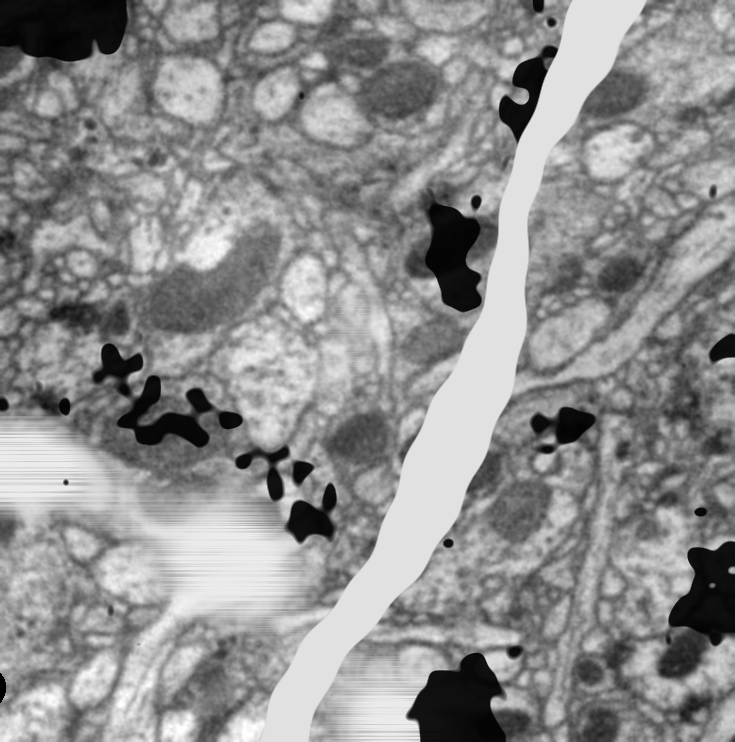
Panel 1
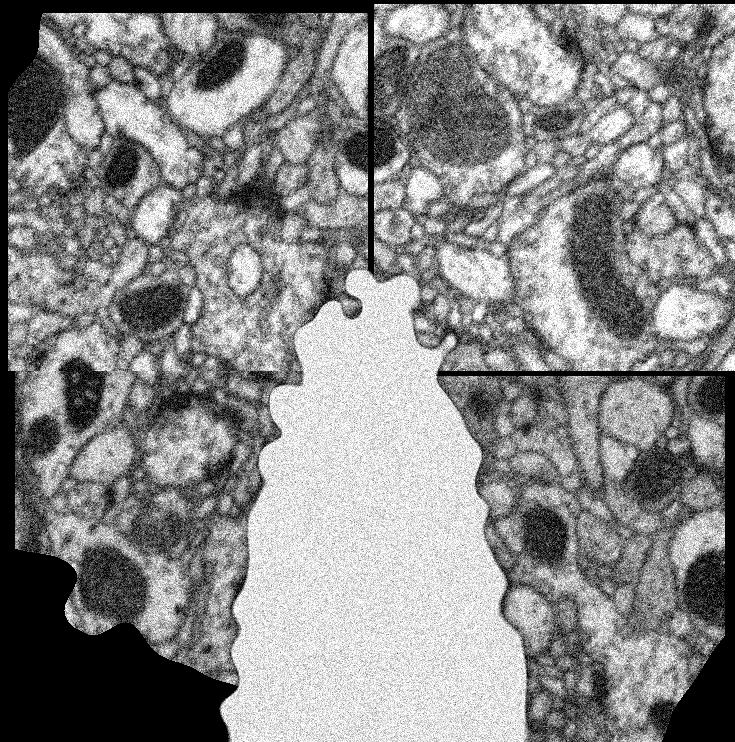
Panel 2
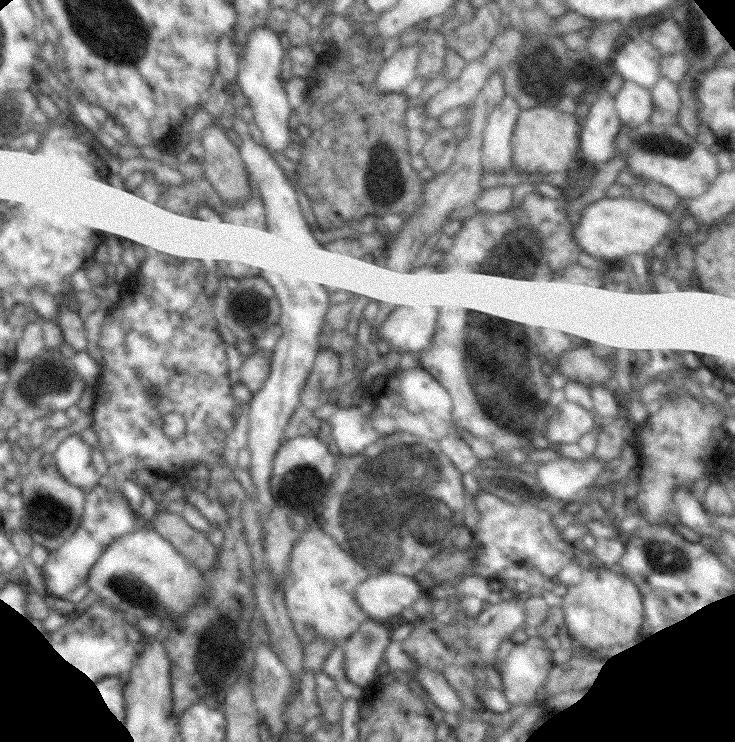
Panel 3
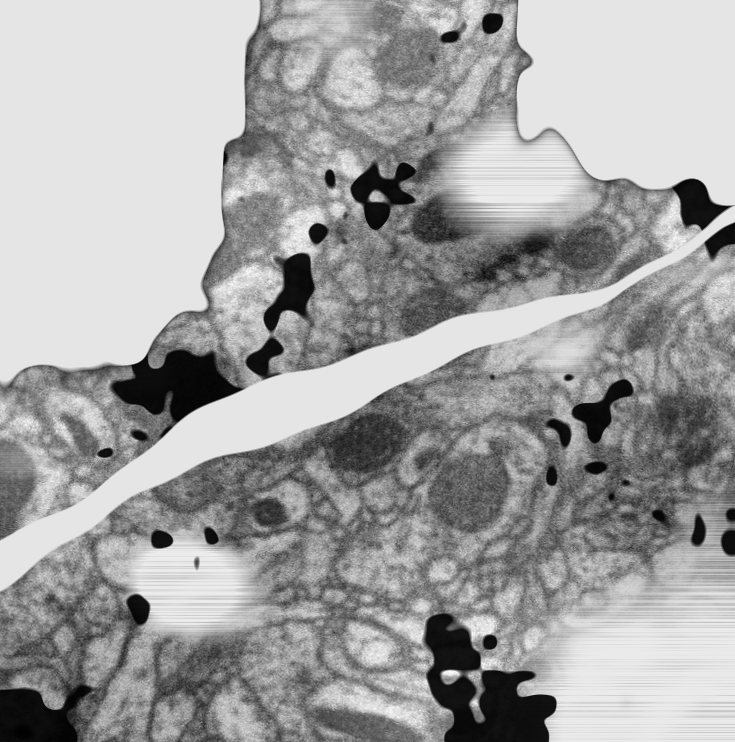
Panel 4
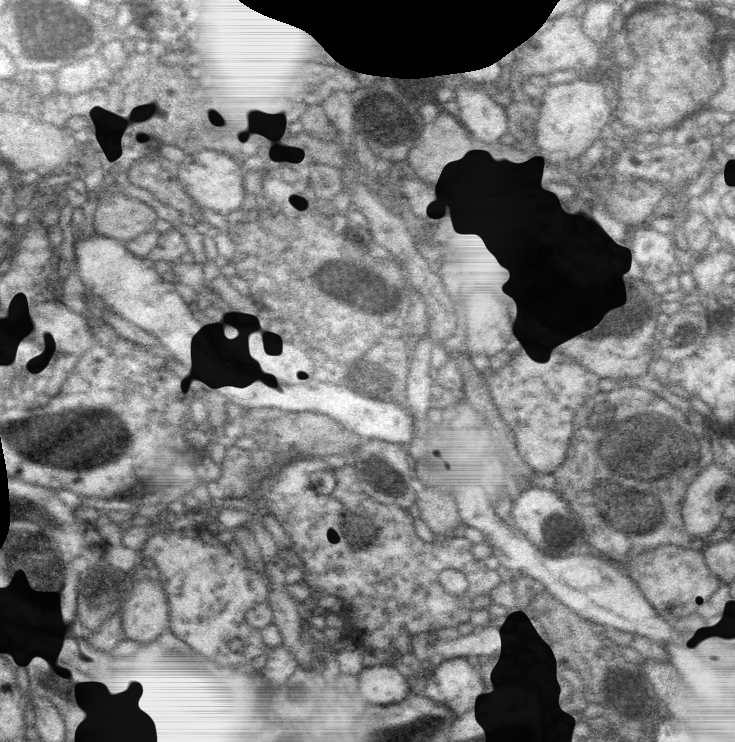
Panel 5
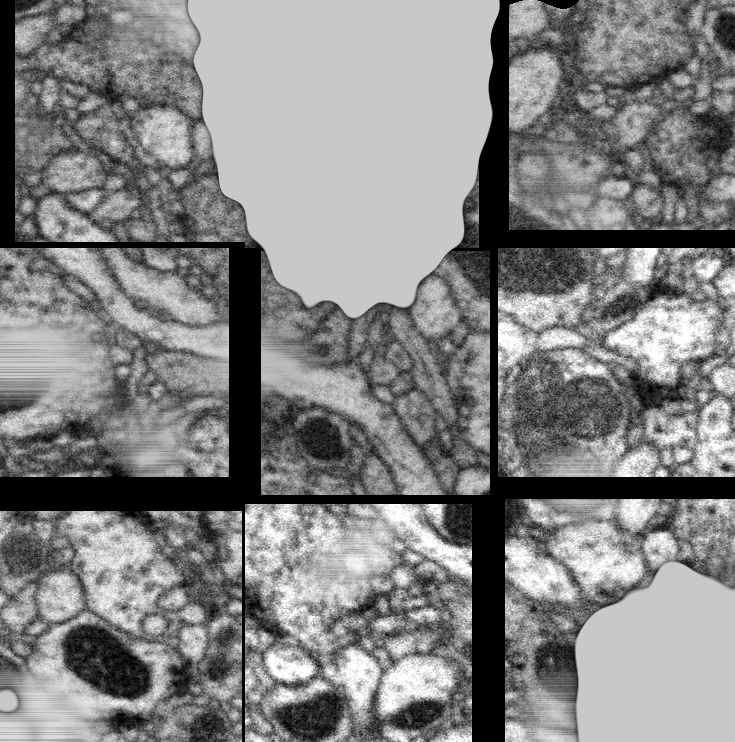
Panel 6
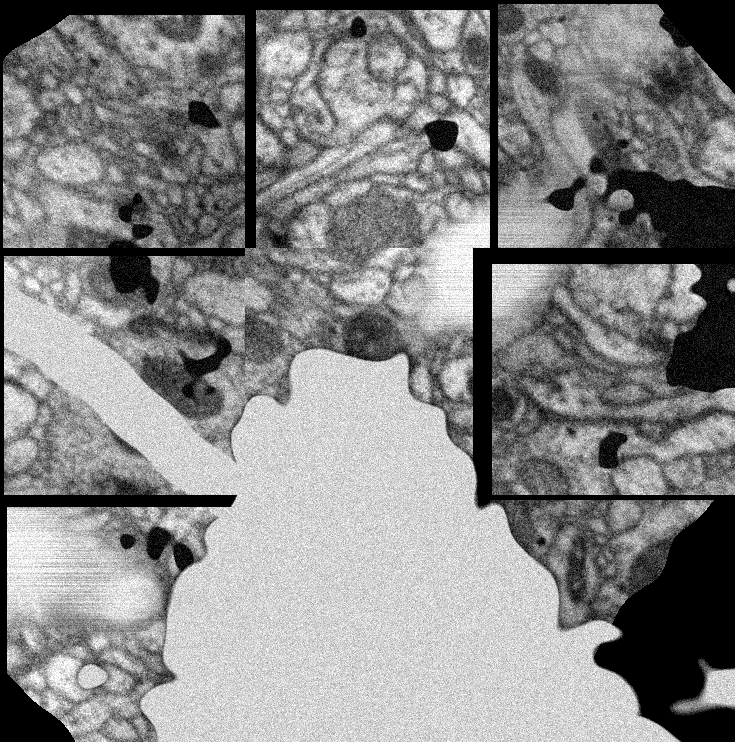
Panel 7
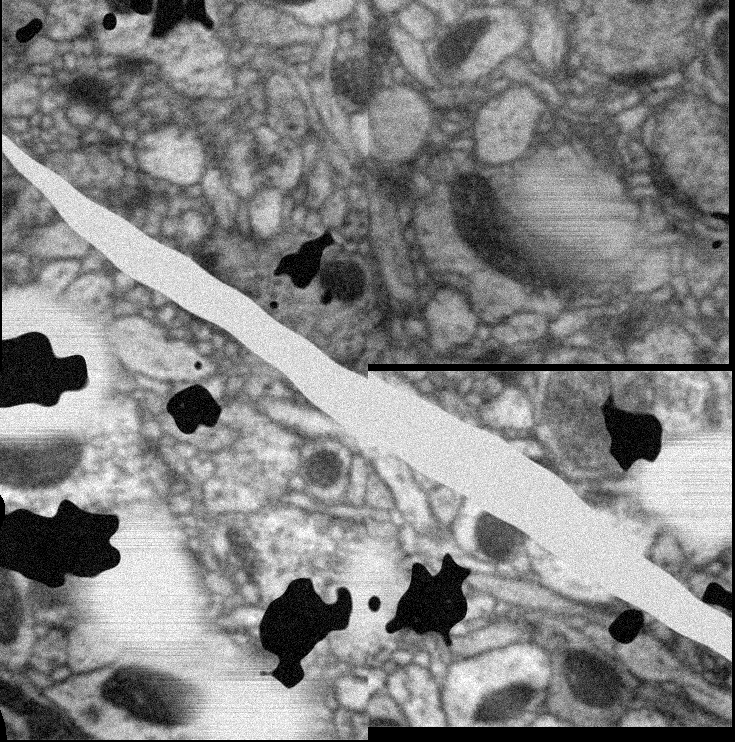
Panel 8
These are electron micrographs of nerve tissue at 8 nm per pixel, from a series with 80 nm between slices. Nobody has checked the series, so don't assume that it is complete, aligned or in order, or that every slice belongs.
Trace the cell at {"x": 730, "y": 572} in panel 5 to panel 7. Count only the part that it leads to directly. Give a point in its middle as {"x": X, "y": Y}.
{"x": 625, "y": 514}

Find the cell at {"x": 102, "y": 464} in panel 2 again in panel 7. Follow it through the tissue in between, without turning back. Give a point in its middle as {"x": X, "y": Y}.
{"x": 286, "y": 55}

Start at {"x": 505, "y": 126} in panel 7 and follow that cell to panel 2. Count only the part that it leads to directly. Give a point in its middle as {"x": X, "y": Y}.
{"x": 152, "y": 220}

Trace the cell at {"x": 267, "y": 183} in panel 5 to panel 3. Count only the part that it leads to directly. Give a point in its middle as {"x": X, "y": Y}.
{"x": 399, "y": 71}

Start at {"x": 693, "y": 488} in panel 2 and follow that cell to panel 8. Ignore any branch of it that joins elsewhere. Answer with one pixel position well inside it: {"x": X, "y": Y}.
{"x": 366, "y": 23}

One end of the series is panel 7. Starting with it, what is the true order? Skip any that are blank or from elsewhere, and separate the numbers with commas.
7, 4, 1, 5, 6, 3, 8, 2

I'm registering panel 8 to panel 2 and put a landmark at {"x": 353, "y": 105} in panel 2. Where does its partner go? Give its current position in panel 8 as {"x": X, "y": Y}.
{"x": 530, "y": 566}

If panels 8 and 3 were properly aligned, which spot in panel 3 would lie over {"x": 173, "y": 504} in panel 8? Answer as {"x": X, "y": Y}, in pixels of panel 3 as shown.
{"x": 143, "y": 167}

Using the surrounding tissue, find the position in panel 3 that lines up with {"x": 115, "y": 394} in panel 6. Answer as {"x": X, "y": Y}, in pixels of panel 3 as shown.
{"x": 165, "y": 128}

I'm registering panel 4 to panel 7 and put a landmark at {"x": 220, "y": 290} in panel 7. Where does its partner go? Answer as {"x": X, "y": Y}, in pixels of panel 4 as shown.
{"x": 526, "y": 341}

